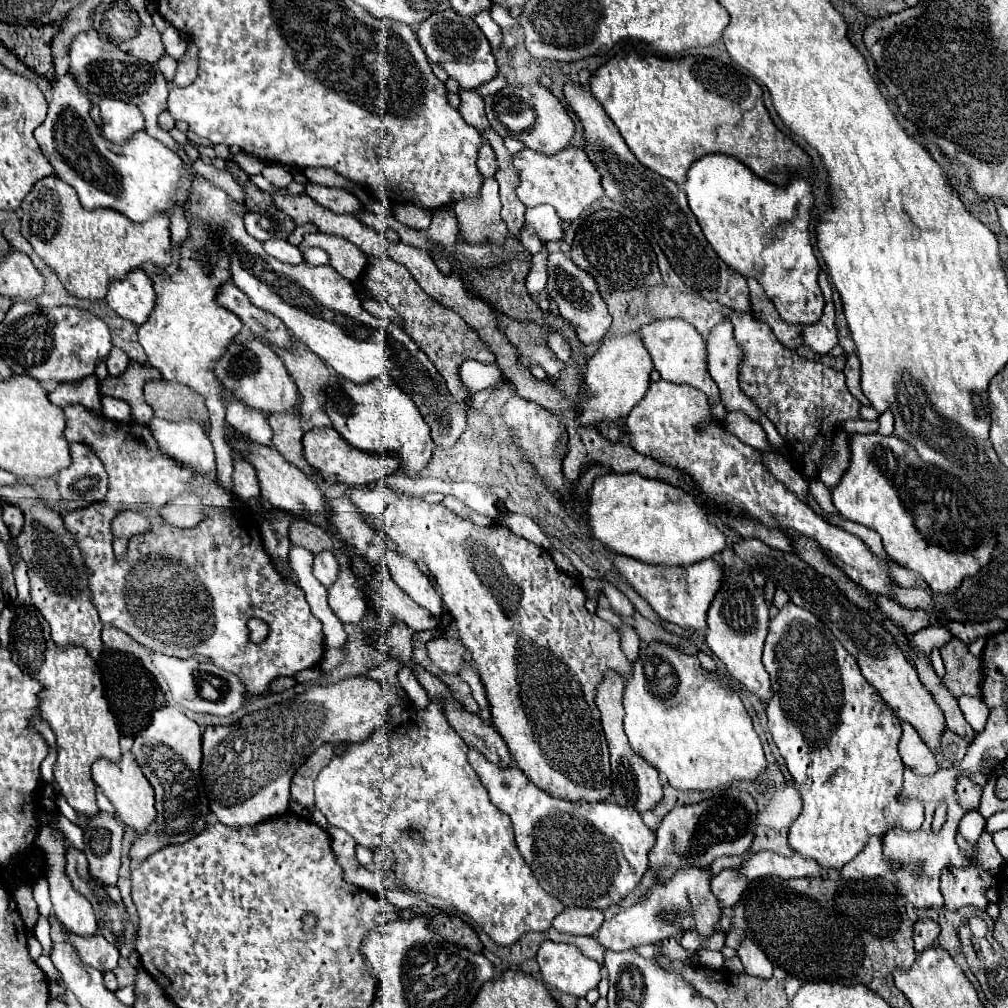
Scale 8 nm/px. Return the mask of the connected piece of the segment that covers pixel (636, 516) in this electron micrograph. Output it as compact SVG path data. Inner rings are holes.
M635 472L631 474L603 474L593 480L593 486L587 496L585 514L589 518L589 536L591 540L597 540L605 550L641 560L645 564L657 564L657 566L691 566L697 560L713 558L719 554L727 544L725 536L709 522L705 510L693 502L689 494L685 494L681 488L675 488L661 480L643 478Z

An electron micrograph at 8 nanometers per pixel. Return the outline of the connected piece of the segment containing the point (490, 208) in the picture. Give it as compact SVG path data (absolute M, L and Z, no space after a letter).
M487 178L481 186L481 194L477 200L459 200L453 206L459 232L465 234L469 244L479 244L481 238L481 222L493 222L499 218L501 200L499 200L499 184L495 178Z

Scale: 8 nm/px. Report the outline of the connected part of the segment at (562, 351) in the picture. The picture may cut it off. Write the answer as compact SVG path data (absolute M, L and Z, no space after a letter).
M553 332L547 337L547 343L549 344L550 350L556 355L558 359L563 362L567 362L571 356L571 348L563 337Z

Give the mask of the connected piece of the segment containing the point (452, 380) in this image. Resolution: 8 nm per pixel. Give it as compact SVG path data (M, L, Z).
M381 258L375 260L365 276L363 276L363 290L371 294L371 298L389 304L403 320L403 328L411 334L411 338L415 340L415 344L427 354L427 358L433 362L433 366L439 370L439 374L445 378L447 388L451 392L451 396L463 404L463 408L467 410L467 402L471 400L473 392L463 384L461 376L459 376L459 368L465 360L475 358L481 360L483 364L493 364L495 362L495 354L487 348L487 344L479 338L479 334L475 330L471 330L465 320L455 314L453 310L441 306L437 300L433 300L415 280L413 276L407 272L405 266L393 262L391 258Z

